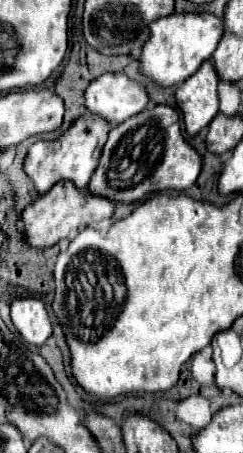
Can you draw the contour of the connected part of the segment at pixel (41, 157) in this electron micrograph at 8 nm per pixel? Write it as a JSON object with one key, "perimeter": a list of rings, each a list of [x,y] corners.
{"perimeter":[[[87,113],[85,117],[81,117],[77,123],[73,123],[59,139],[55,141],[37,141],[35,145],[29,147],[29,153],[25,157],[23,169],[29,175],[29,179],[35,185],[35,191],[39,195],[47,193],[57,181],[71,181],[73,185],[77,185],[77,189],[85,191],[89,177],[93,175],[93,169],[97,167],[97,161],[101,157],[101,149],[107,141],[107,133],[109,133],[109,123],[103,121],[97,115]]]}

